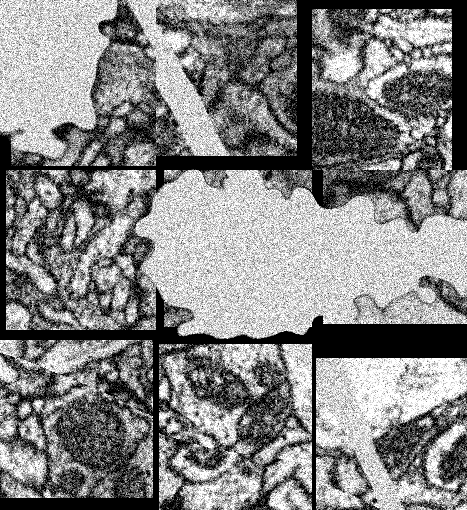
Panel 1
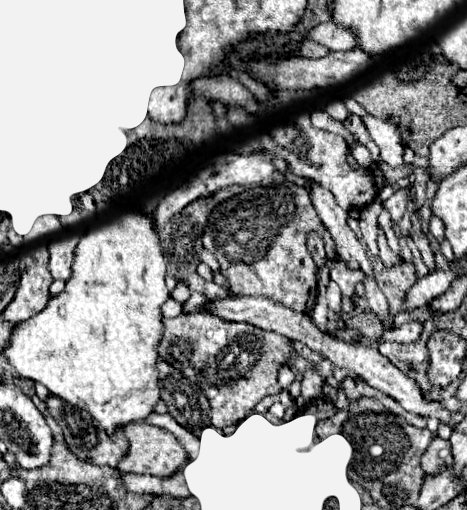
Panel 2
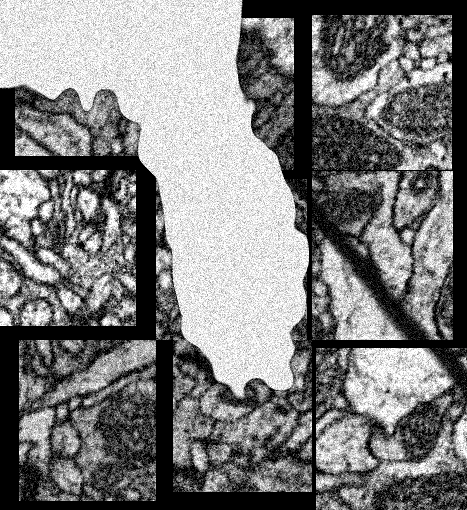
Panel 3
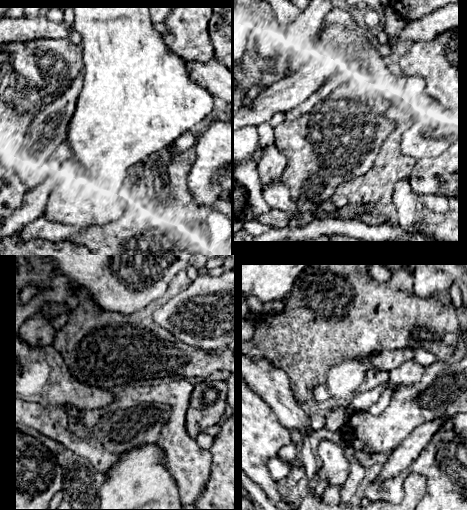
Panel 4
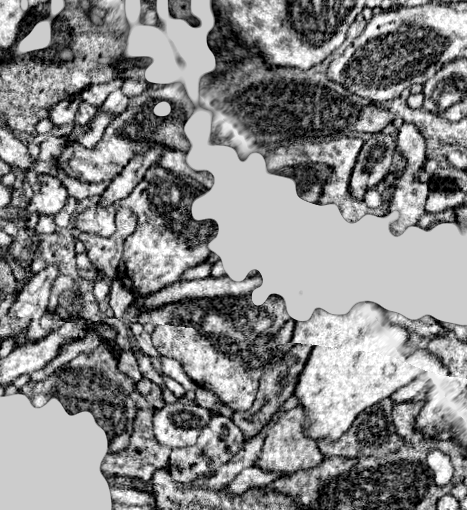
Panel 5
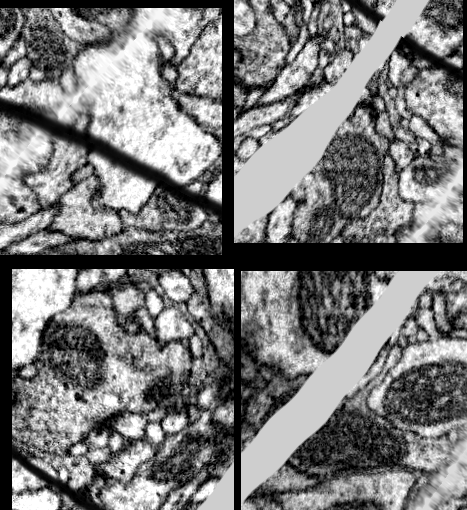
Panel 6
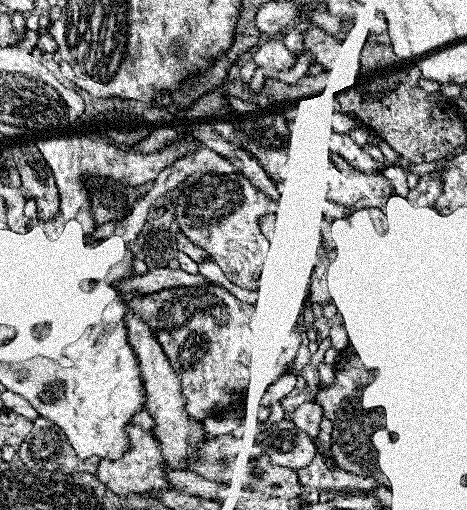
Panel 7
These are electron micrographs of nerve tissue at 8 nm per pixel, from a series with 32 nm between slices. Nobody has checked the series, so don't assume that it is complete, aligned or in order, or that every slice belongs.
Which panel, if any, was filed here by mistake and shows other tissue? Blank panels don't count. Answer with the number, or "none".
none

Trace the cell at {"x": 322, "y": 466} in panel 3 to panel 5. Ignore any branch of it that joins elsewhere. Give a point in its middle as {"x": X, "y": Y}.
{"x": 286, "y": 447}

